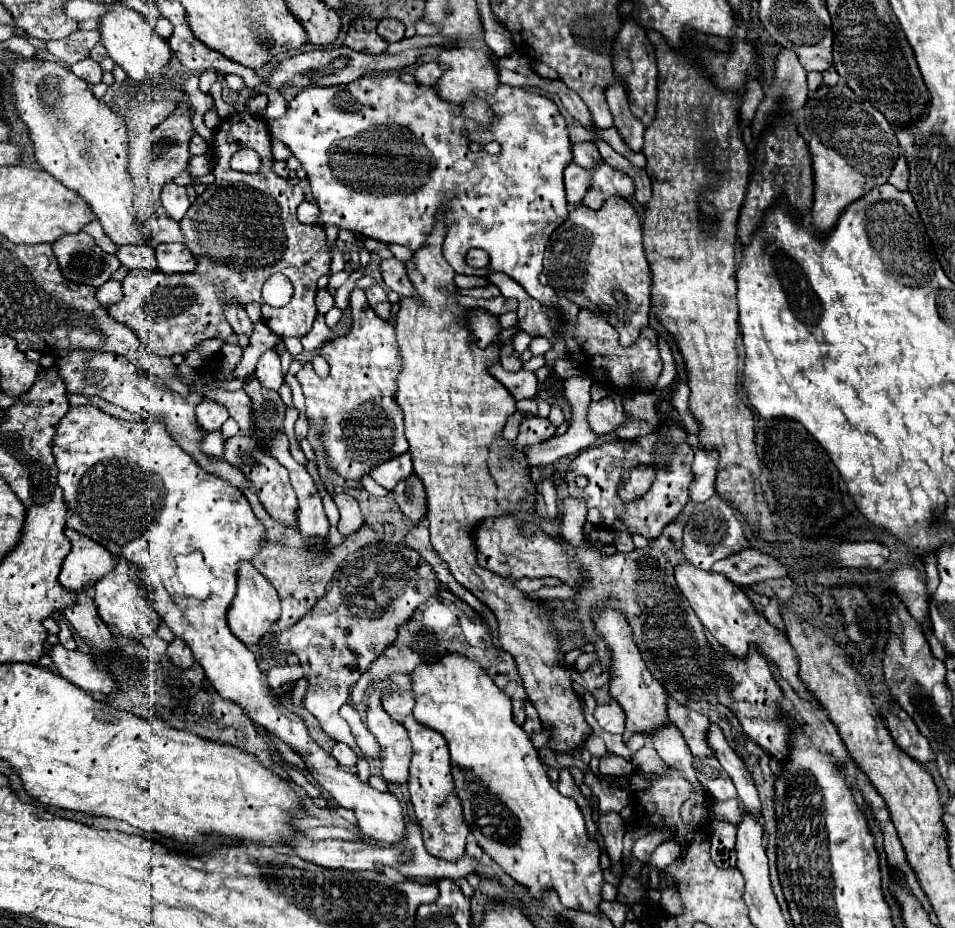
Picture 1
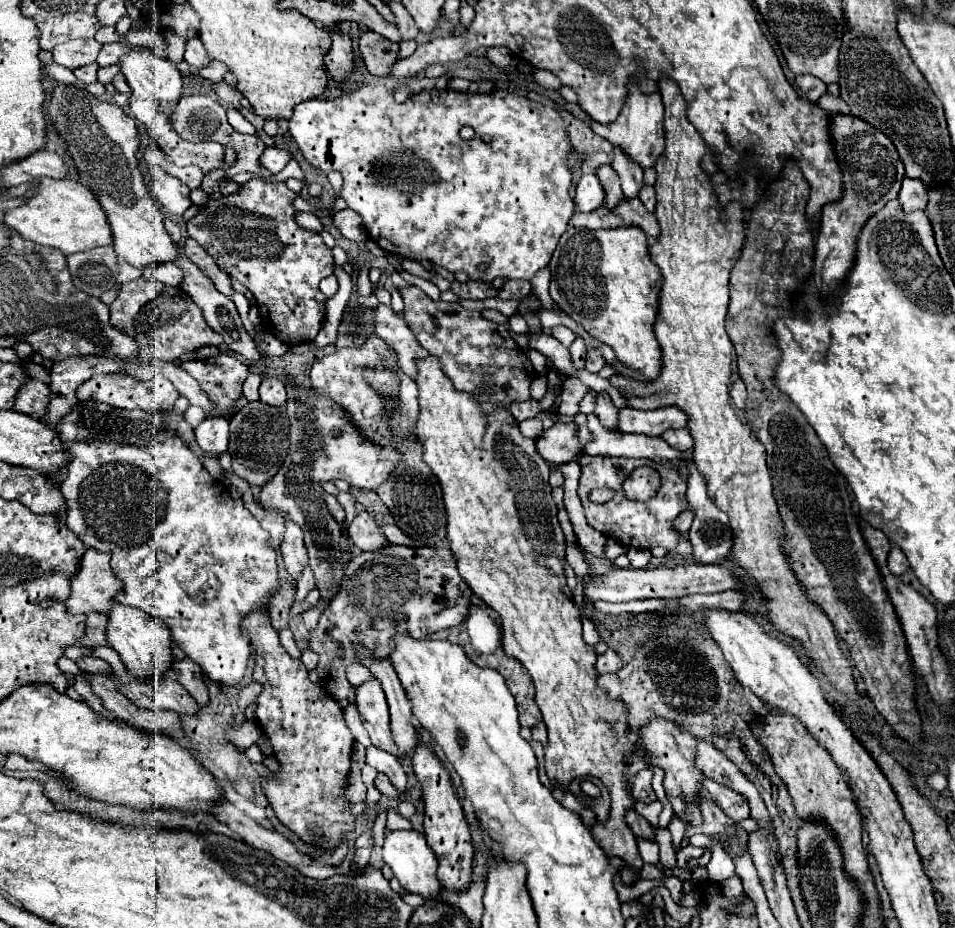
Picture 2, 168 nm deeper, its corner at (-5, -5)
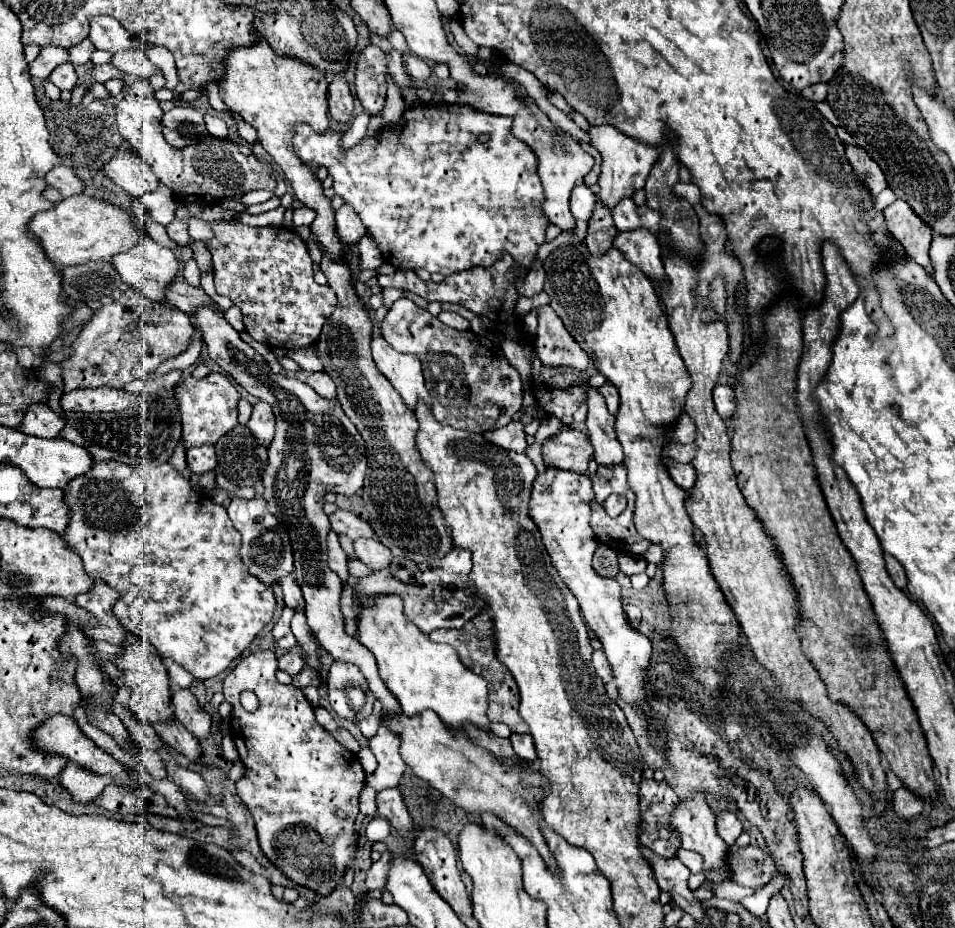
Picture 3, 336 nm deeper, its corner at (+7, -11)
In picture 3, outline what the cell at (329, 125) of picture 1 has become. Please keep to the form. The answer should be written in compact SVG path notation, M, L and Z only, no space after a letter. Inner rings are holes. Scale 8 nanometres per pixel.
M423 104L423 106L417 106L417 108L407 108L403 112L399 124L385 126L379 134L375 134L373 138L365 138L361 144L357 144L355 148L351 148L347 152L339 150L341 136L337 132L327 130L325 134L317 134L309 126L297 126L297 130L295 130L297 134L293 134L293 146L295 146L295 154L309 168L317 170L317 168L325 166L329 170L329 174L333 176L335 194L339 194L359 214L365 228L373 234L379 250L383 252L385 262L393 264L397 270L425 268L429 272L441 272L443 276L449 276L449 274L469 270L469 268L475 268L475 266L485 266L485 268L493 266L503 256L503 252L509 252L513 256L513 260L521 264L517 274L525 274L529 270L531 260L537 254L539 246L545 242L545 230L547 230L549 224L545 222L545 218L541 216L541 210L539 210L539 204L541 204L541 198L543 198L543 186L541 186L541 180L539 180L539 174L537 174L537 158L535 158L533 150L527 144L523 144L521 140L517 140L511 134L511 122L513 120L507 118L507 116L483 114L483 112L477 112L469 106L459 108L457 104L445 104L445 108L443 108L443 106L437 106L437 104Z

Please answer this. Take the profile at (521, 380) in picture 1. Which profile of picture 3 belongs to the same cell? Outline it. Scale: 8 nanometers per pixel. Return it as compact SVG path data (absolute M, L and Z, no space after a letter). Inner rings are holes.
M519 420L509 422L503 428L485 432L483 438L487 442L491 442L491 444L503 448L503 450L511 450L511 452L525 452L525 448L527 448L525 432L523 432L523 422L519 422Z

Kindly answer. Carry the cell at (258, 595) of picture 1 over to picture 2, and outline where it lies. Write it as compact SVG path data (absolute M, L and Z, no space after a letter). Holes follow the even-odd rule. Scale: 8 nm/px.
M255 608L253 612L249 612L249 616L245 616L241 624L241 630L255 648L255 670L251 678L263 684L263 692L257 698L257 724L269 736L275 750L275 758L281 762L281 772L277 774L277 780L263 778L263 792L269 798L283 826L297 832L301 840L309 844L323 844L325 848L335 848L345 836L343 832L353 830L355 820L355 816L347 808L347 800L339 794L347 784L353 750L353 734L345 724L343 710L337 702L333 702L327 692L323 692L321 686L309 682L307 668L303 666L303 662L297 662L287 654L287 650L279 642L279 632L271 626L271 618L265 608Z

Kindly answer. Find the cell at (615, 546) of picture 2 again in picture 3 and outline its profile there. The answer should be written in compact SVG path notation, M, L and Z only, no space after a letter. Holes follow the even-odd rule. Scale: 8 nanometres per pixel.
M619 554L619 568L621 568L621 572L627 574L627 576L645 572L645 566L647 566L647 562L641 560L639 556L633 556L633 554Z

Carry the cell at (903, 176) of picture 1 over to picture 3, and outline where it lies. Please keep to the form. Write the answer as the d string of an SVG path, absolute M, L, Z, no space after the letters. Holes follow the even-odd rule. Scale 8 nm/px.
M895 200L891 206L883 210L889 232L905 246L907 254L921 264L929 276L933 276L933 266L929 258L931 246L931 228L911 210L911 206L903 200Z

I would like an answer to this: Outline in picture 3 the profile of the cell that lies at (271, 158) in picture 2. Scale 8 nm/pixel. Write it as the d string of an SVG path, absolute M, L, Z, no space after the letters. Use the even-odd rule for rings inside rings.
M137 78L131 86L125 98L121 100L117 108L117 128L127 140L135 152L145 160L145 164L153 170L153 174L159 178L161 184L165 184L177 198L187 200L189 204L215 204L227 196L239 198L253 190L265 188L275 190L275 168L263 160L257 160L253 154L245 156L239 152L237 144L229 138L205 138L205 142L191 144L185 148L173 148L165 142L161 134L161 116L163 110L159 102L153 98L153 88L149 80Z

